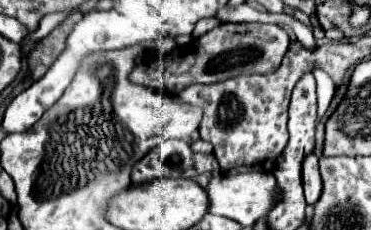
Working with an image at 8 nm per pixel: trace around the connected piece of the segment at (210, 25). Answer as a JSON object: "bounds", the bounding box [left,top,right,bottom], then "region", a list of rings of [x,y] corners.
{"bounds":[193,18,219,38],"region":[[[203,18],[203,20],[199,20],[199,22],[197,22],[197,26],[195,26],[195,30],[193,30],[193,38],[203,36],[205,32],[213,30],[217,24],[219,24],[219,20],[217,20],[217,18]]]}

